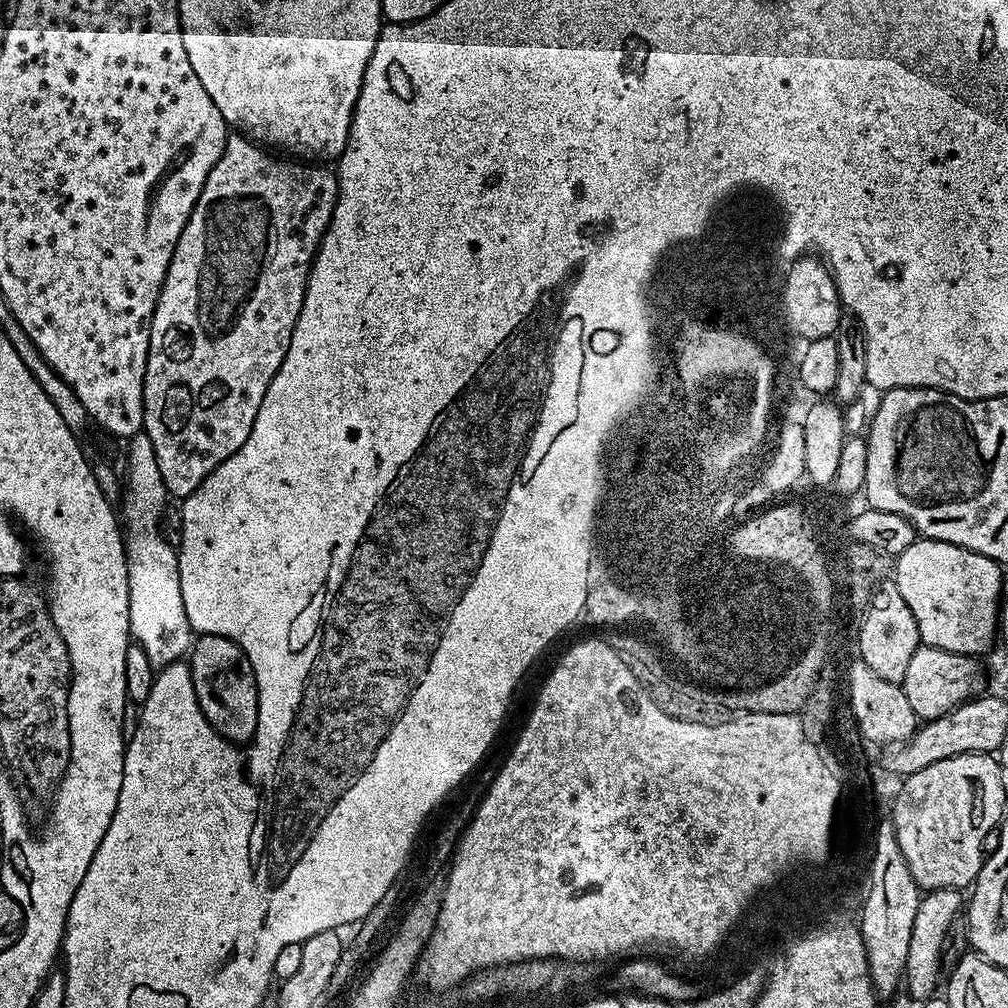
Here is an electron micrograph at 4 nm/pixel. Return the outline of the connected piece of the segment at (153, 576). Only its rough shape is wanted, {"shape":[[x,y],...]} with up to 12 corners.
{"shape":[[143,430],[128,444],[128,630],[156,670],[194,643],[170,497]]}

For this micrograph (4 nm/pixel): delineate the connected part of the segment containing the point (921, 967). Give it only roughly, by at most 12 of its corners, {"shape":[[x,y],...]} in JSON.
{"shape":[[924,892],[910,926],[903,987],[913,1001],[941,987],[948,931],[966,896]]}

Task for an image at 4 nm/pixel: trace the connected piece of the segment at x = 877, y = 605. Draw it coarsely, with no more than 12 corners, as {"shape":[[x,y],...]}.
{"shape":[[895,579],[871,593],[859,659],[900,684],[921,647]]}

